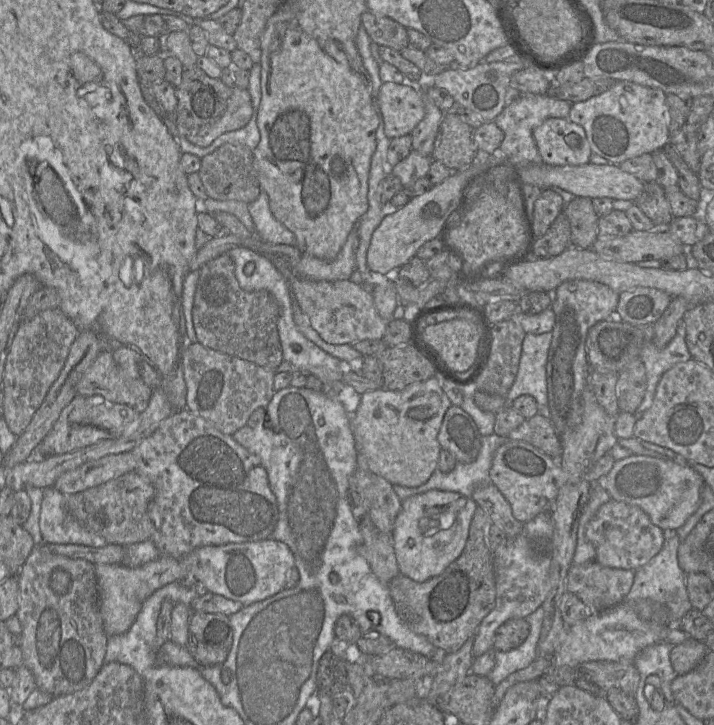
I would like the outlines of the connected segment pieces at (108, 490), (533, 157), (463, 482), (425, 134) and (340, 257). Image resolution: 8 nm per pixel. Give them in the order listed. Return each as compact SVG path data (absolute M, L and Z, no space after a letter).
M136 472L126 473L104 484L67 496L67 510L88 531L103 537L108 544L122 547L149 540L152 522L149 506L155 497L155 488Z
M520 94L518 97L515 97L514 99L509 100L508 104L505 106L503 111L494 120L496 125L504 132L504 139L503 139L503 141L502 141L502 143L501 143L501 145L500 145L498 151L497 151L497 153L493 153L493 154L501 155L501 158L499 158L499 161L505 161L505 162L510 163L510 164L515 164L515 165L542 164L543 163L542 157L541 157L541 155L540 155L540 153L538 151L536 142L535 142L535 140L533 138L533 135L532 135L532 131L536 126L542 124L547 118L552 118L552 117L555 117L555 118L568 118L569 112L570 112L570 109L571 109L571 105L572 105L572 103L569 102L569 101L557 99L557 98L548 96L546 94L544 94L544 95Z
M495 434L481 436L481 448L475 461L468 464L456 462L454 469L447 473L436 469L420 486L393 485L393 489L401 502L410 496L430 490L455 492L471 498L476 488L491 483L490 469L494 454L507 440L508 437Z
M422 72L417 84L412 86L421 93L425 106L424 118L411 132L412 150L425 156L431 156L439 125L445 112L441 111L426 94L426 88L433 86L428 83L427 74Z
M360 219L355 222L342 249L333 260L322 260L310 255L302 255L298 261L291 261L296 275L315 281L350 280L356 276L356 250L359 244Z

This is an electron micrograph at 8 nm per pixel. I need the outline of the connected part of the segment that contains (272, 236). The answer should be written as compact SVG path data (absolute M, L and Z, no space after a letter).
M260 191L258 198L248 204L248 211L255 225L255 233L263 241L296 246L295 235L273 216L266 192Z

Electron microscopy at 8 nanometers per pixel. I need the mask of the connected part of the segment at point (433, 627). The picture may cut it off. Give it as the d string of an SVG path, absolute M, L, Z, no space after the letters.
M477 507L470 523L463 551L441 574L425 582L416 582L400 573L389 584L391 598L399 617L413 632L425 636L439 652L449 654L459 650L468 639L474 637L482 620L495 607L495 573L492 551L487 543L487 532L491 524L487 513Z

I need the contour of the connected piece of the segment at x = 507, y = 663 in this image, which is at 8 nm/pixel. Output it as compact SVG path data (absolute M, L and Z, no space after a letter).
M539 607L525 618L530 625L530 632L526 640L518 648L509 652L495 652L495 666L487 676L495 686L512 673L526 668L535 660L543 618L544 610Z

